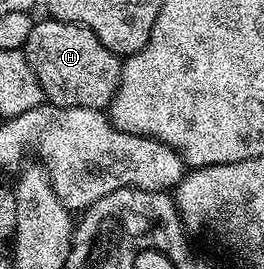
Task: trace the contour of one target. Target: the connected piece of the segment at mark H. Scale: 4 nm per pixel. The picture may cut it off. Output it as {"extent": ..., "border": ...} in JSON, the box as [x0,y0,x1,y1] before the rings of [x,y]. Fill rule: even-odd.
{"extent":[23,17,121,111],"border":[[[49,17],[43,21],[33,21],[23,52],[30,68],[34,68],[34,76],[38,76],[38,84],[42,84],[45,99],[58,106],[103,111],[112,102],[120,83],[121,55],[112,54],[90,28]]]}

